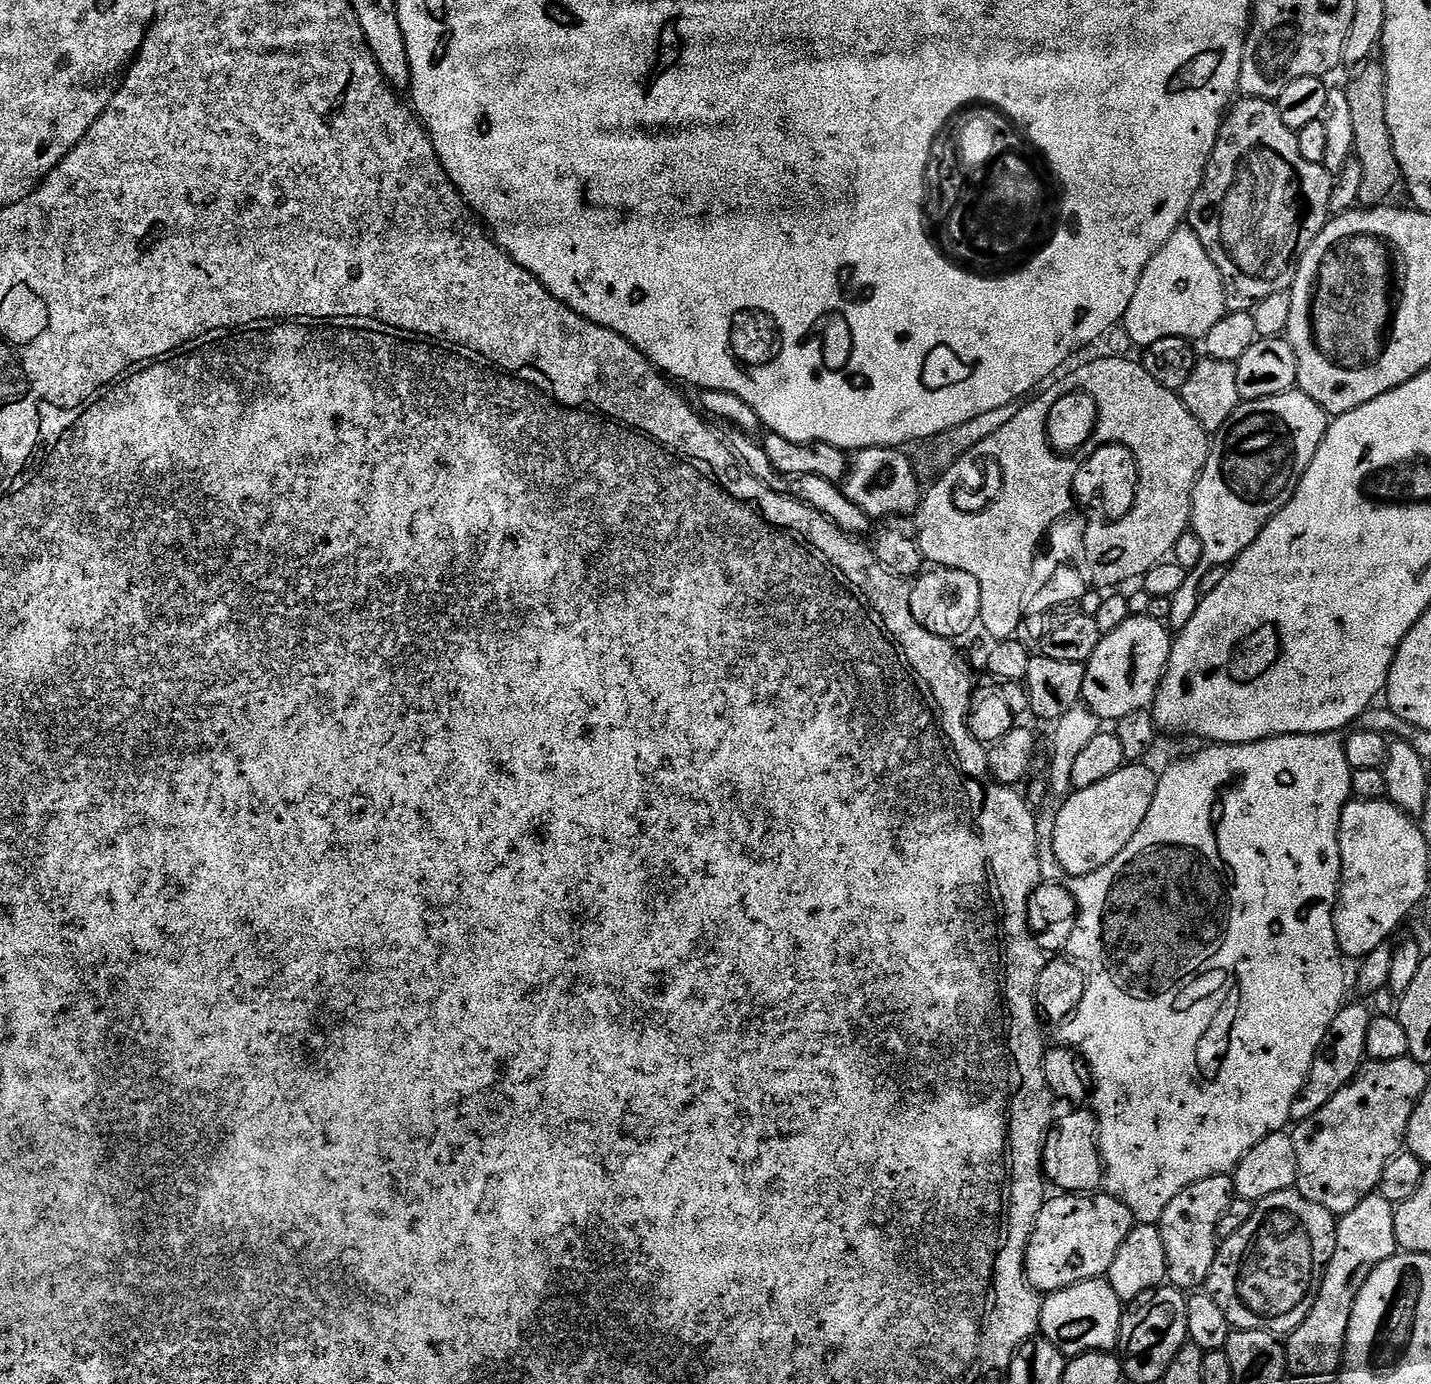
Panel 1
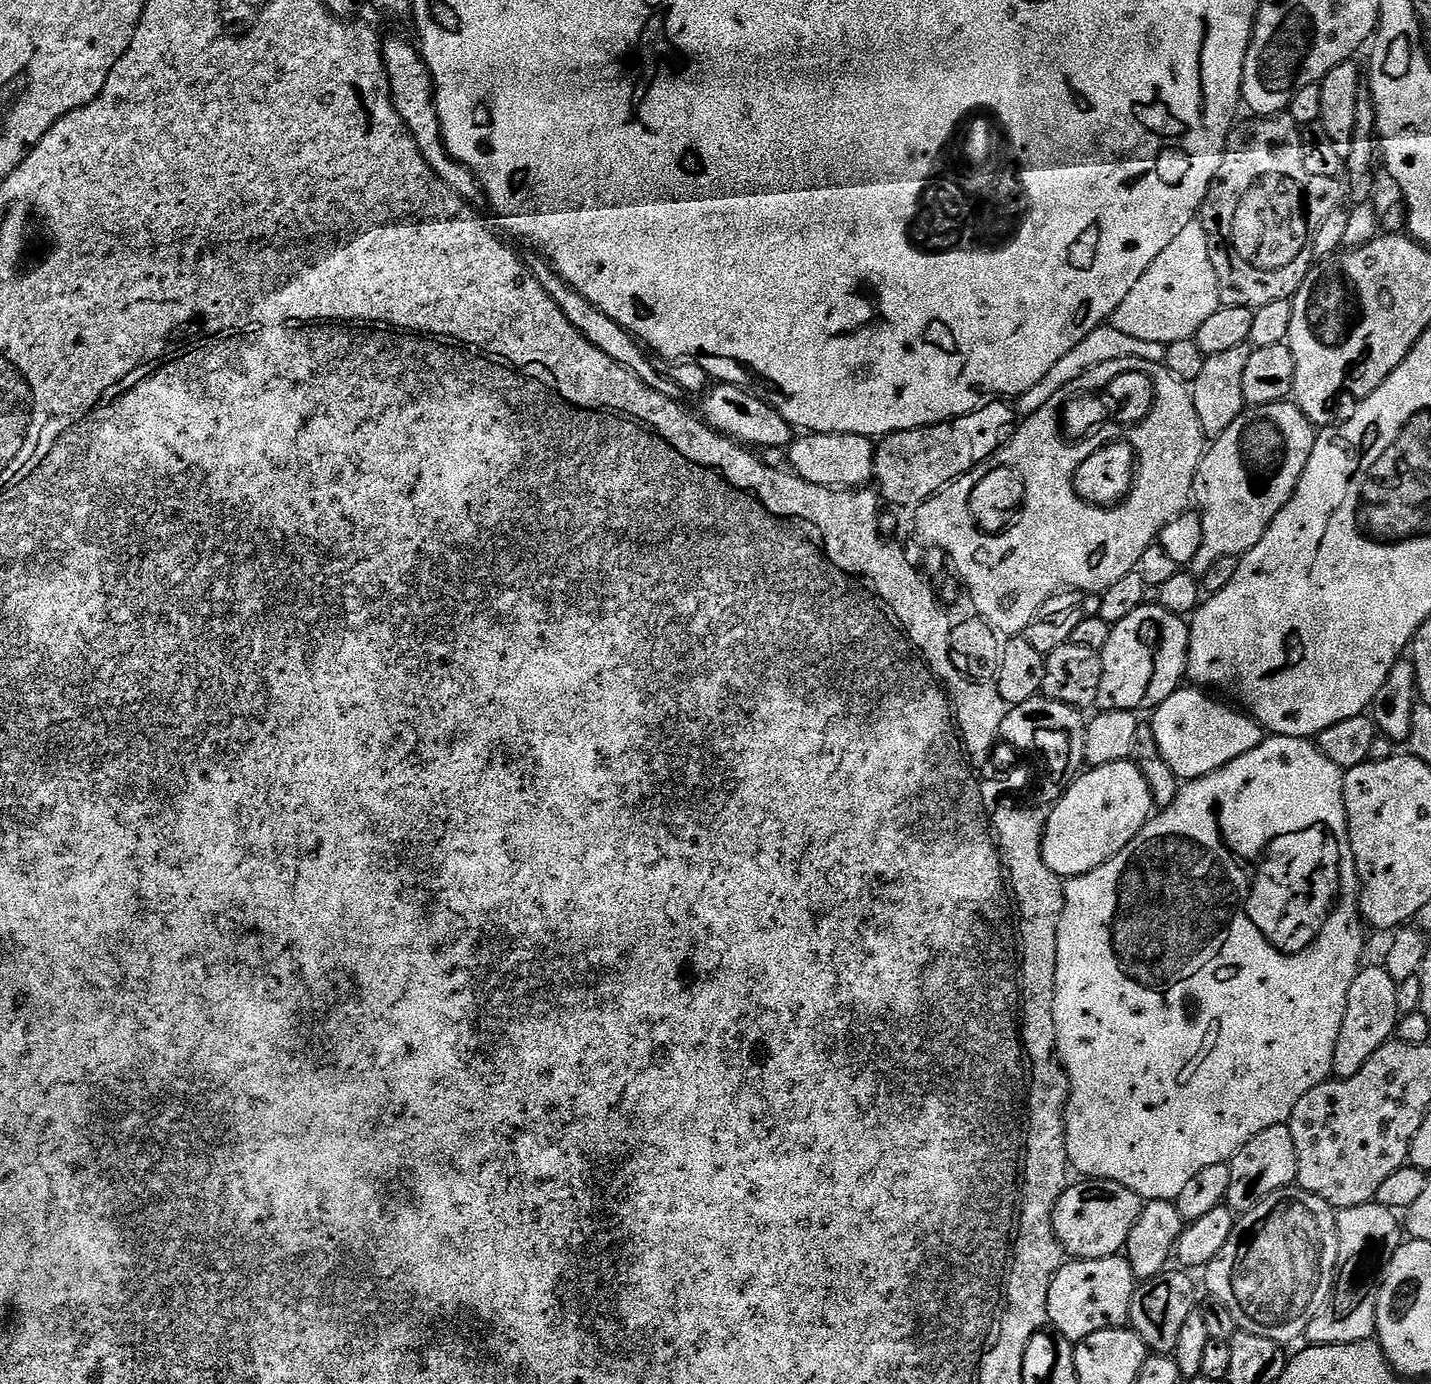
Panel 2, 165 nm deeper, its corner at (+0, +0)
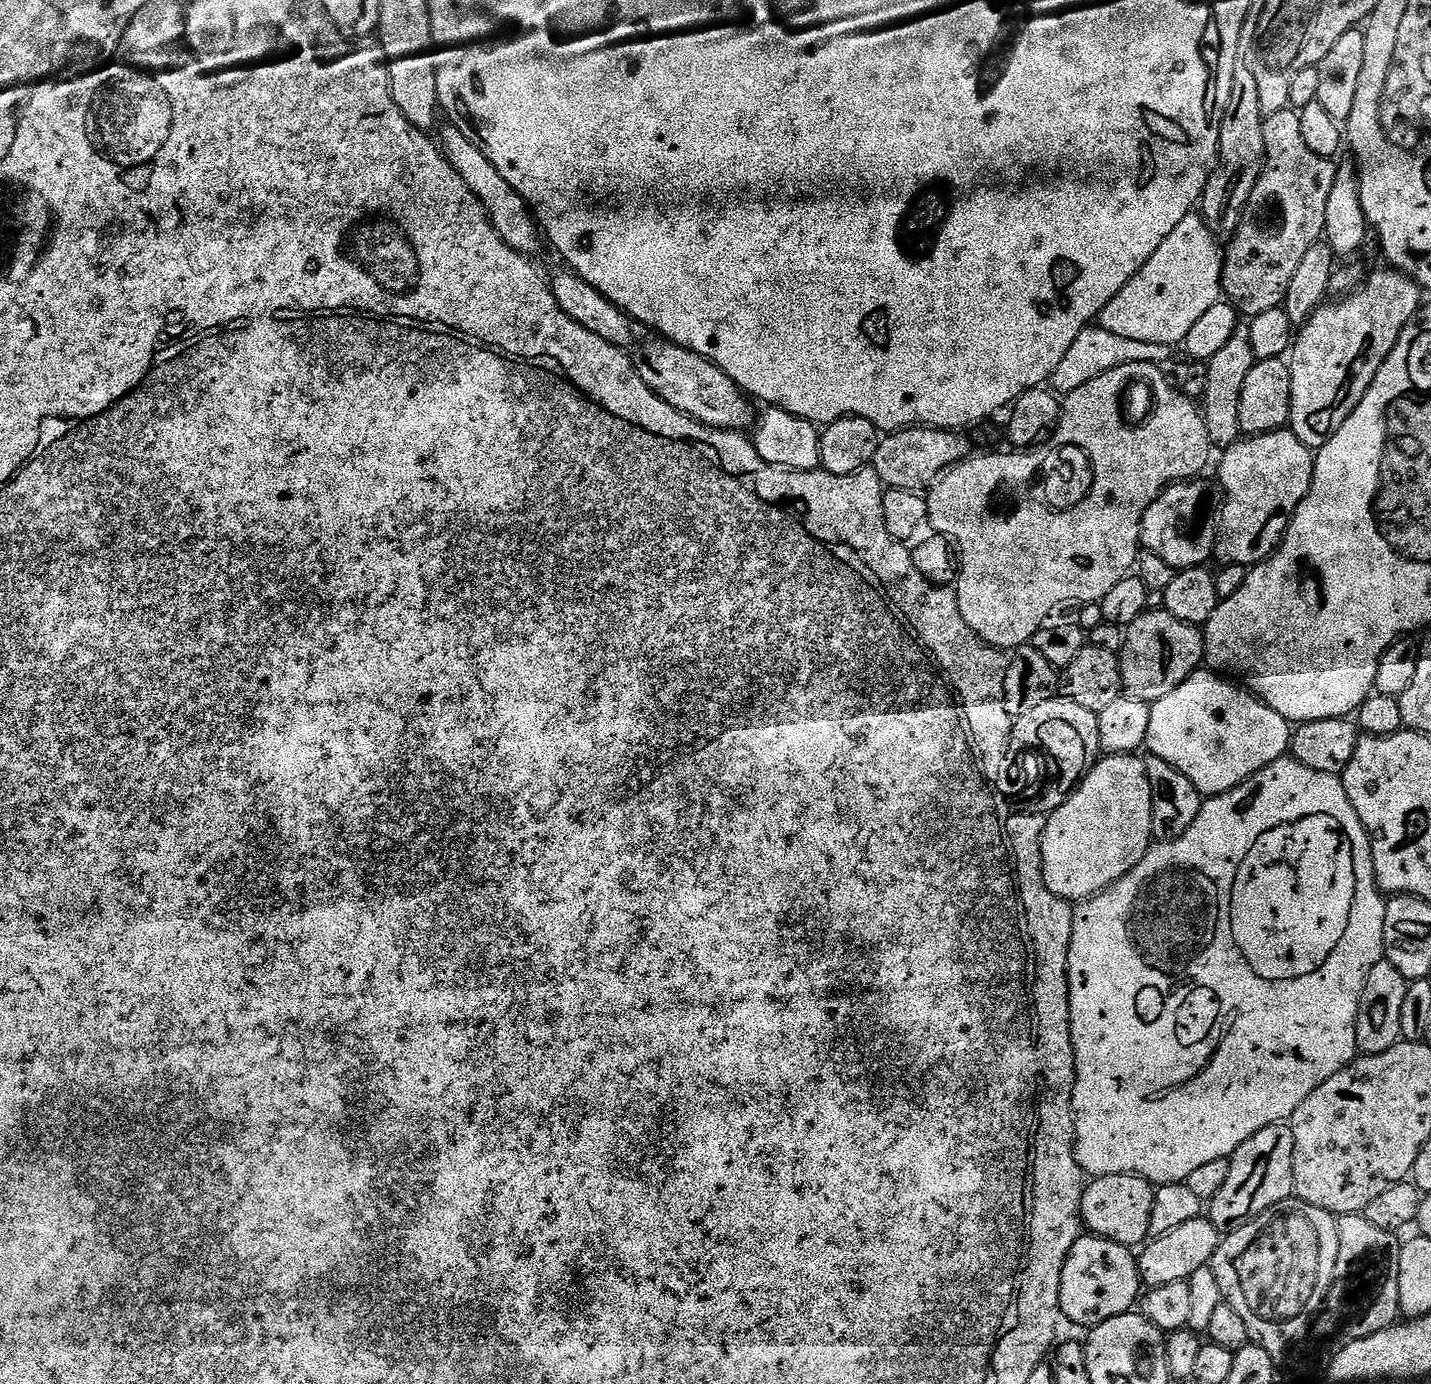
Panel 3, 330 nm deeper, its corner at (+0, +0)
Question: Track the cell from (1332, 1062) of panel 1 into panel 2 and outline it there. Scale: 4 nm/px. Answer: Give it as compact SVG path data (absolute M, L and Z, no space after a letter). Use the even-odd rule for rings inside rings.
M1382 966L1376 968L1361 967L1354 982L1350 986L1350 994L1346 998L1346 1018L1342 1018L1342 1034L1338 1034L1338 1046L1334 1046L1334 1062L1332 1076L1337 1080L1354 1078L1384 1044L1389 1043L1397 1035L1402 1015L1398 1008L1398 985L1390 978L1388 971Z

